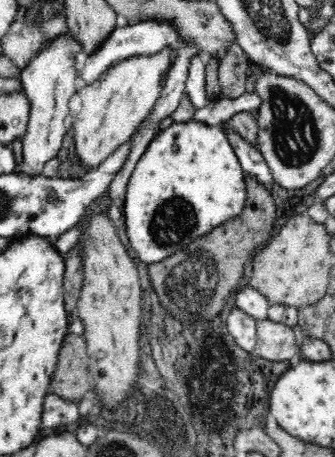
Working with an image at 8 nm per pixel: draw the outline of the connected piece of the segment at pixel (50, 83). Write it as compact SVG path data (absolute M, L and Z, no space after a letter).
M68 30L45 43L41 50L21 70L22 83L29 103L31 103L29 126L27 134L23 136L22 148L24 151L24 163L21 173L37 174L42 172L44 162L56 157L65 129L65 120L69 115L69 98L79 88L77 78L77 56L83 52L83 45L77 37L73 37Z

